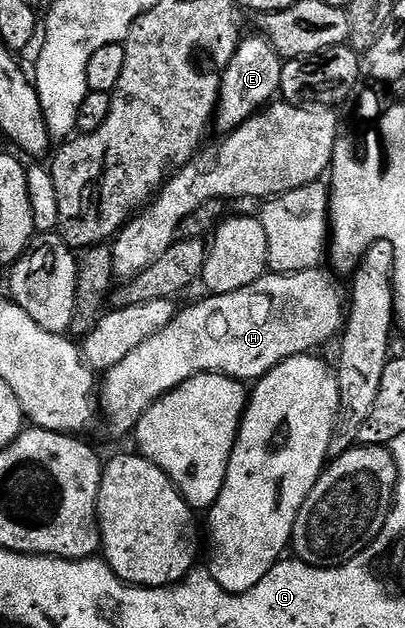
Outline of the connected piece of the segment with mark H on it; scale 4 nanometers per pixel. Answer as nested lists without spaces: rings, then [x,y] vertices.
[[[314,269],[311,271],[296,271],[290,275],[279,275],[276,273],[266,273],[258,277],[251,285],[247,285],[243,289],[235,289],[231,293],[223,293],[215,295],[206,294],[206,299],[201,299],[198,303],[193,303],[190,307],[182,306],[174,315],[166,327],[159,329],[159,333],[155,333],[155,337],[147,337],[147,341],[143,341],[143,345],[139,345],[139,349],[135,349],[132,353],[127,353],[127,357],[123,357],[123,361],[119,361],[119,365],[112,367],[110,371],[104,372],[105,392],[100,392],[99,403],[105,407],[105,419],[109,422],[109,427],[117,435],[125,435],[136,428],[137,422],[145,416],[147,409],[155,401],[159,401],[168,391],[174,391],[179,385],[183,385],[191,377],[202,375],[203,373],[215,373],[216,375],[226,375],[232,379],[240,379],[242,381],[256,381],[262,379],[271,369],[278,367],[283,361],[295,359],[299,355],[308,355],[316,352],[316,347],[321,347],[324,343],[329,343],[340,336],[347,322],[347,295],[341,292],[341,287],[332,279],[332,274],[324,275],[324,270]]]

